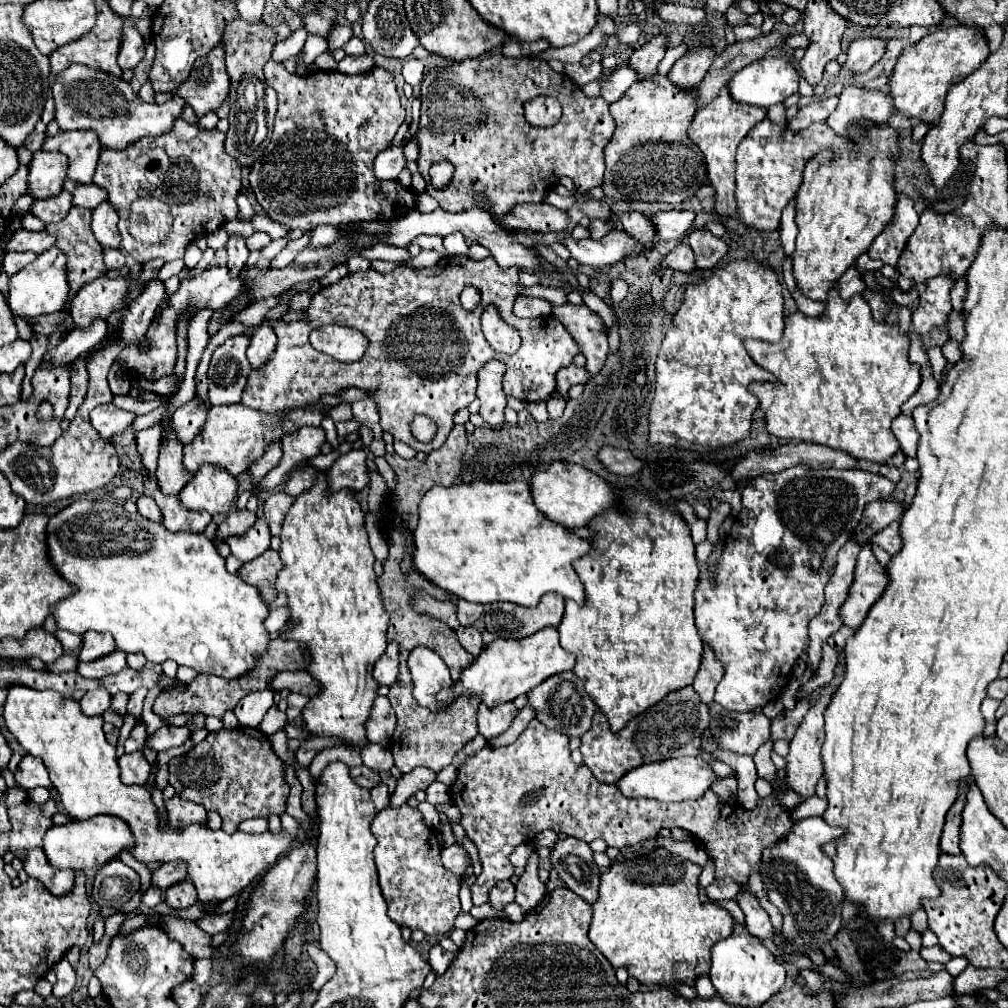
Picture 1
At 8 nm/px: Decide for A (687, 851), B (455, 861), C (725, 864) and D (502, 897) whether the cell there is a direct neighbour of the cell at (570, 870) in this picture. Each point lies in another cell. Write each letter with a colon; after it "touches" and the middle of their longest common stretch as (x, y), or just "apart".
A: apart
B: apart
C: touches (578, 838)
D: apart

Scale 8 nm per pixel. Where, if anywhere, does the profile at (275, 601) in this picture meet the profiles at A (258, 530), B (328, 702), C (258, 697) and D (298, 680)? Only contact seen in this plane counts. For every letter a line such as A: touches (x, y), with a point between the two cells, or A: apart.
A: touches (257, 556)
B: touches (276, 580)
C: apart
D: apart

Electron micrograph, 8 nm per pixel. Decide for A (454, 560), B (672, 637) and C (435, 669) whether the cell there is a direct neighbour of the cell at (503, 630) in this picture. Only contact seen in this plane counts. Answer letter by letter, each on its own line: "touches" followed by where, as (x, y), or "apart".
A: touches (527, 606)
B: touches (563, 613)
C: apart

